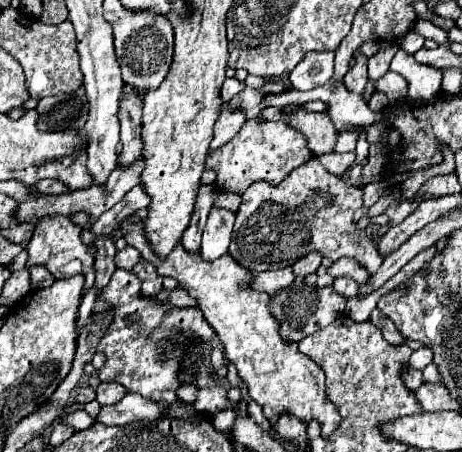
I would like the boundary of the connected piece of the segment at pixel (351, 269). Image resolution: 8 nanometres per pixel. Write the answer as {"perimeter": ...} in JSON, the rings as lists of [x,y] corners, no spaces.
{"perimeter":[[[338,259],[336,263],[332,263],[332,267],[328,269],[330,277],[350,277],[354,279],[358,285],[366,285],[368,283],[368,271],[364,267],[360,267],[358,263],[350,261],[350,259]]]}

